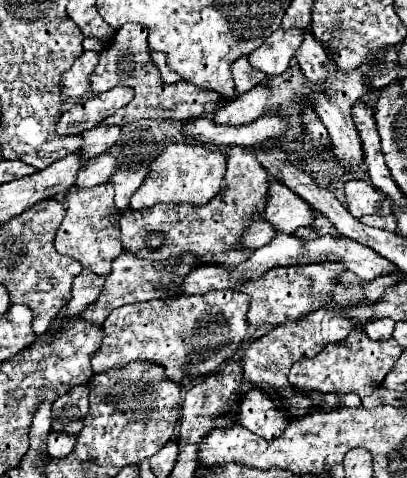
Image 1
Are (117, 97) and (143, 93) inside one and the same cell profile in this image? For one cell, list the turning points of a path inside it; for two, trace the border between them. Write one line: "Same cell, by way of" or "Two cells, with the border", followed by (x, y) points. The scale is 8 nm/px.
Two cells, with the border (92, 95), (103, 94), (116, 86), (133, 88), (132, 101), (127, 106), (116, 110), (111, 116), (108, 116), (102, 122), (102, 125)

